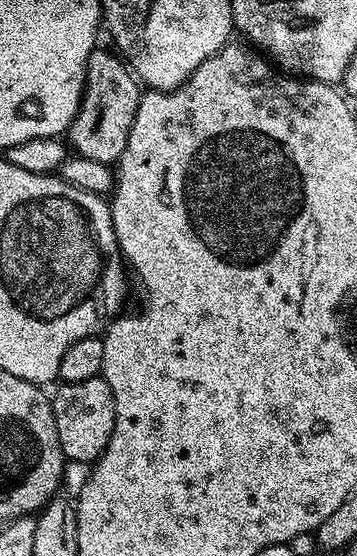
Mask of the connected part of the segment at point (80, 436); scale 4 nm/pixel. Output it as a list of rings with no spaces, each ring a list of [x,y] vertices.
[[[103,376],[86,379],[86,383],[61,384],[59,388],[52,397],[52,410],[65,458],[94,463],[106,451],[114,431],[114,395]]]

